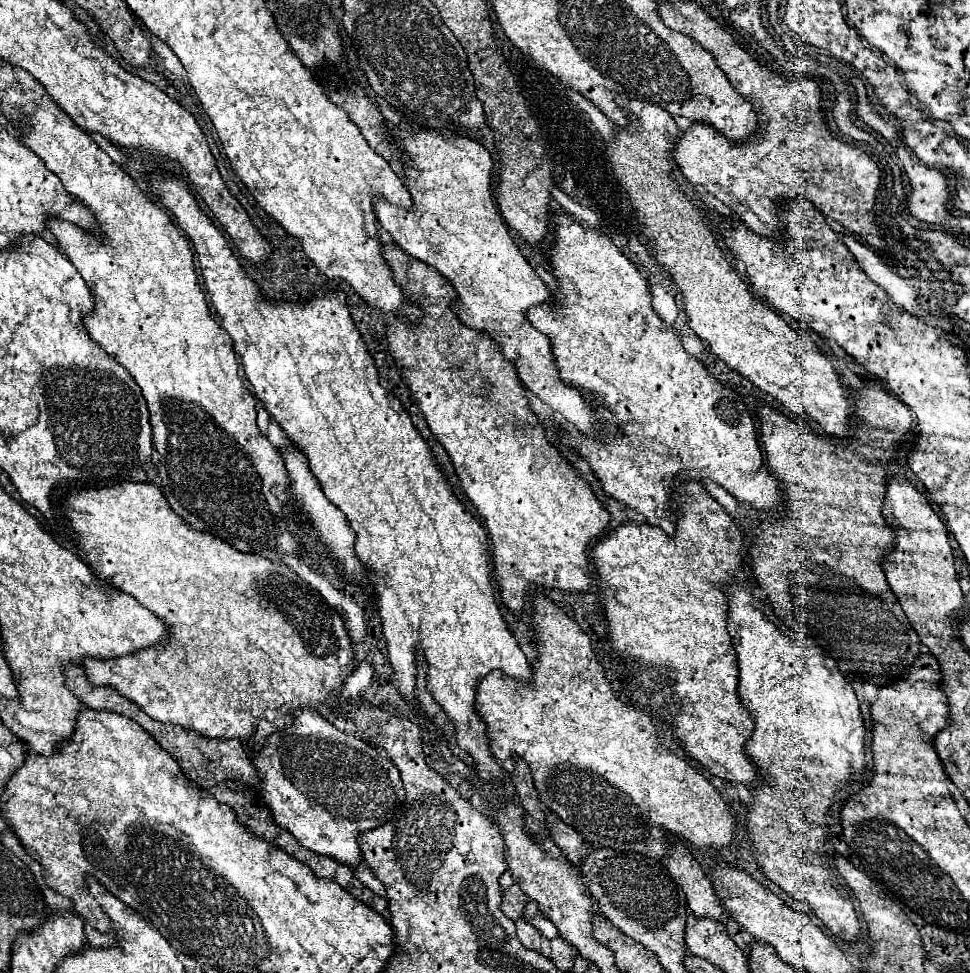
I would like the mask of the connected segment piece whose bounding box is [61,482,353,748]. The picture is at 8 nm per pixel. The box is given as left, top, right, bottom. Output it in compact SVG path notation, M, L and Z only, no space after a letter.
M121 482L121 484L113 484L113 486L105 486L105 488L87 488L87 490L71 492L61 502L61 512L65 514L71 530L75 532L77 554L89 566L89 570L99 580L111 584L115 590L131 594L141 606L151 610L169 630L167 644L153 644L139 652L133 652L133 654L127 654L121 658L113 658L113 660L85 658L81 662L85 676L89 676L89 680L93 684L113 686L115 690L121 690L123 696L129 696L129 700L139 704L147 714L151 714L159 722L181 724L183 728L199 730L201 734L205 734L209 738L239 738L239 740L243 740L243 744L259 746L259 748L267 736L271 736L273 732L277 732L283 726L289 726L293 722L293 718L289 714L291 708L305 708L311 700L317 700L321 708L331 708L331 702L339 702L341 684L353 672L353 652L351 652L351 638L349 638L341 618L337 618L337 612L331 606L327 606L321 596L313 596L311 586L305 580L301 580L289 566L283 566L283 562L273 562L269 558L261 558L259 554L245 554L245 552L233 550L233 546L229 546L225 540L213 538L213 534L193 530L181 516L177 516L177 518L183 524L169 524L169 508L171 506L165 500L165 496L161 494L161 490L149 482L143 482L143 484L141 482Z

